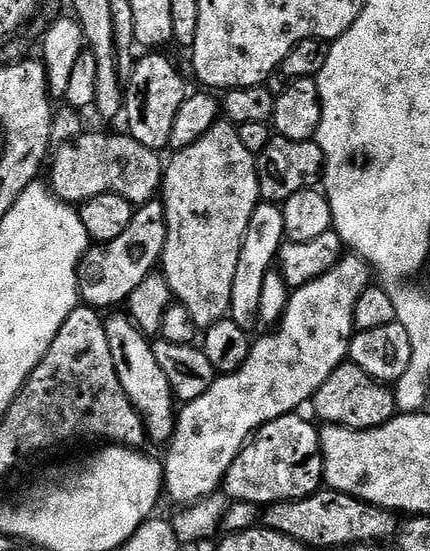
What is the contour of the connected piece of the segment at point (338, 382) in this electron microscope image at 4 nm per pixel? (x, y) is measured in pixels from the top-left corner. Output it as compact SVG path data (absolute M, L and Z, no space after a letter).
M350 362L337 366L337 370L333 370L329 378L321 382L321 388L309 401L309 408L315 411L316 421L345 426L353 430L380 428L397 414L394 391L382 380L374 380L369 374L365 374L361 366Z

